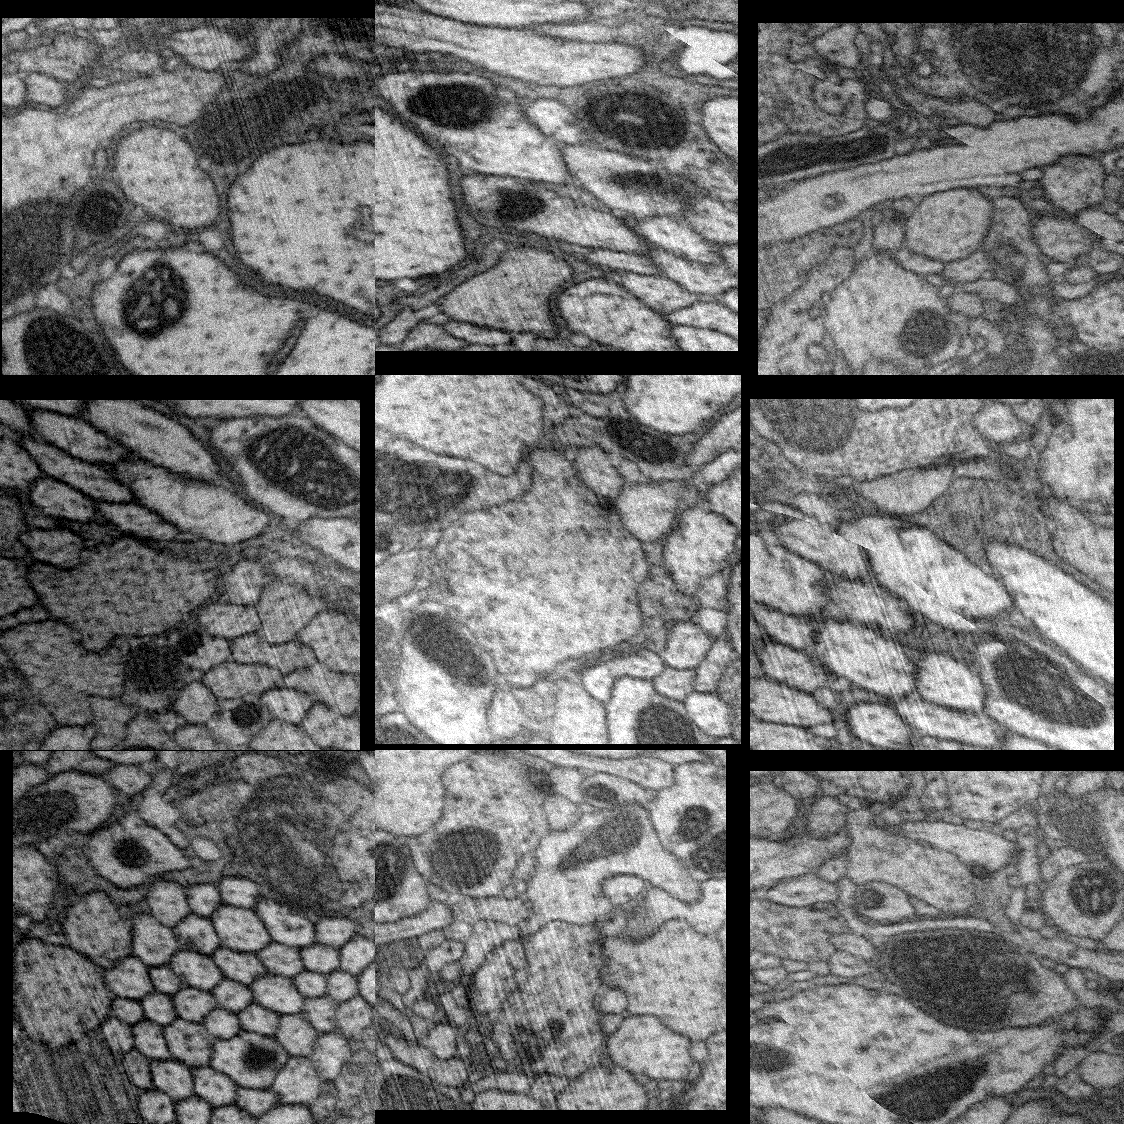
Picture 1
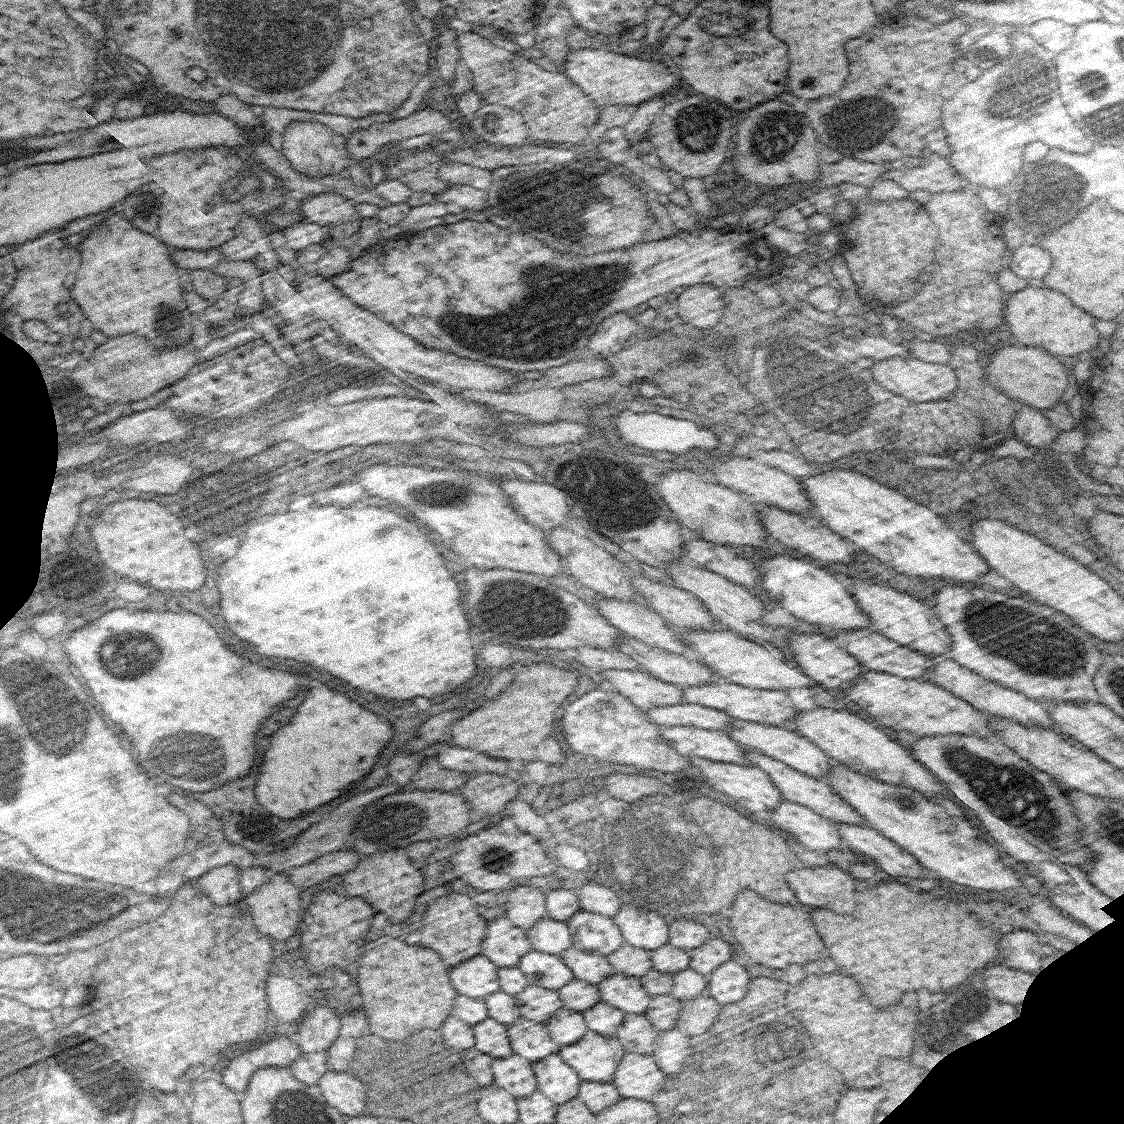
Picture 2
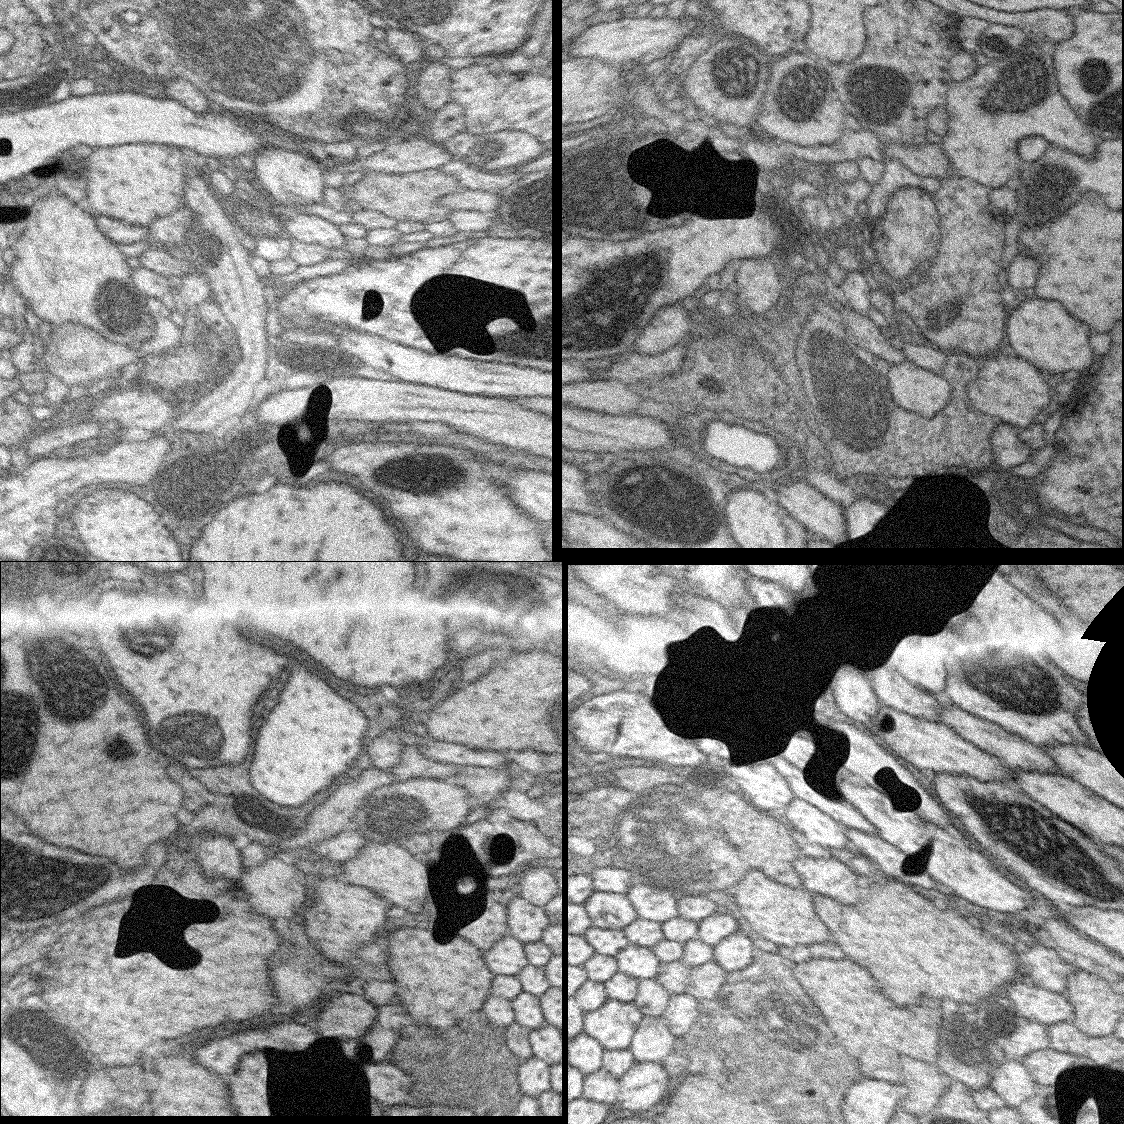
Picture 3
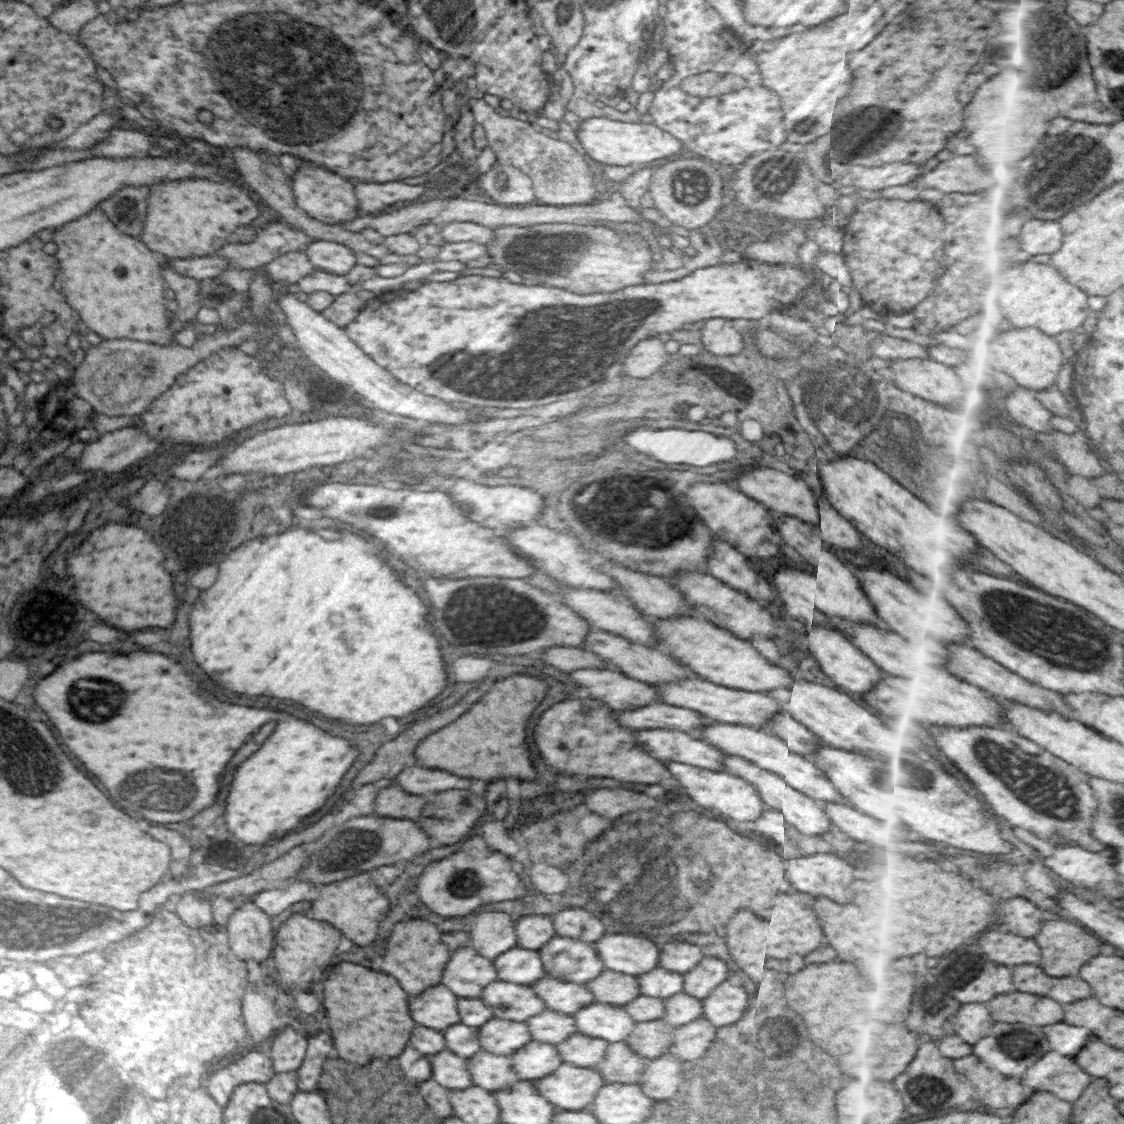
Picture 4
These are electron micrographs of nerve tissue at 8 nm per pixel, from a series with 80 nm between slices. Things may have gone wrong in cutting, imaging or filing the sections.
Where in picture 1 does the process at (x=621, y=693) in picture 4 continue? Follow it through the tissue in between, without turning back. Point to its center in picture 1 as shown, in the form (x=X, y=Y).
(x=659, y=293)

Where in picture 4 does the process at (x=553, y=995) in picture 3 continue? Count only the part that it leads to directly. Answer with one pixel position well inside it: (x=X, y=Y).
(x=492, y=1073)

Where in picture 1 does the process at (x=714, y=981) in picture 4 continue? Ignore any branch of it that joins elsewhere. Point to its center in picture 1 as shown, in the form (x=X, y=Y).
(x=353, y=959)

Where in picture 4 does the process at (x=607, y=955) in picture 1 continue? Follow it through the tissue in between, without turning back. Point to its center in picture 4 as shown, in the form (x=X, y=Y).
(x=1110, y=242)

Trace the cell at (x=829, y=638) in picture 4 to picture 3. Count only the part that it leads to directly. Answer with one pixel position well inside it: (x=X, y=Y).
(x=855, y=697)

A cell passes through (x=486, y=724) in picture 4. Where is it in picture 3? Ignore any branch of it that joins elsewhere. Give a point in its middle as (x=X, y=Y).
(x=503, y=714)

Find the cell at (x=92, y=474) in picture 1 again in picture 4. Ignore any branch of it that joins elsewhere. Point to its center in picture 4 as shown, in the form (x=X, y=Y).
(x=802, y=774)

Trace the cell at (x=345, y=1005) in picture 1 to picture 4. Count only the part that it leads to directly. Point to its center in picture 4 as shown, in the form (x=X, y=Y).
(x=691, y=1041)

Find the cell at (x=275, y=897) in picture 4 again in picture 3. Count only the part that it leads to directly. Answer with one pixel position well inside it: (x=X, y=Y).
(x=340, y=849)

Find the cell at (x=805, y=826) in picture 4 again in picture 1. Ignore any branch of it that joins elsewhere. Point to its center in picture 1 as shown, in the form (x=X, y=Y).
(x=59, y=501)

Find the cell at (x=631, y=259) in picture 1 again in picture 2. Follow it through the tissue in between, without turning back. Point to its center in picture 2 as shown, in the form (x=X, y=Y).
(x=603, y=660)

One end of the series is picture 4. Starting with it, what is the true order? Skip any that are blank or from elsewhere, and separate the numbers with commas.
4, 2, 3, 1

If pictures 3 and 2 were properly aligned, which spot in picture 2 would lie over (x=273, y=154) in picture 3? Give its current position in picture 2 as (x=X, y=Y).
(x=304, y=137)

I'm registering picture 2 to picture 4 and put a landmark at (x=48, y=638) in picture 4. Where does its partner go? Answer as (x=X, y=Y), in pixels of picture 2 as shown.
(x=72, y=597)

